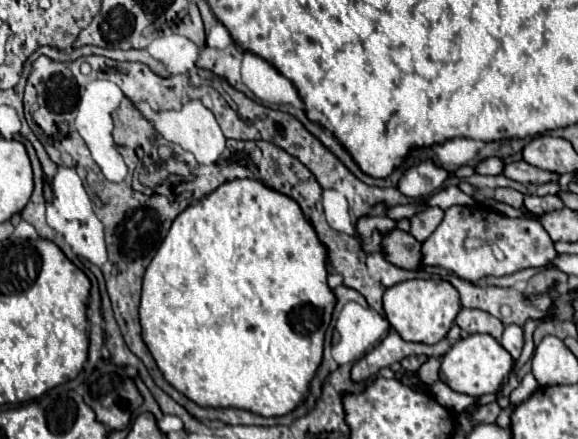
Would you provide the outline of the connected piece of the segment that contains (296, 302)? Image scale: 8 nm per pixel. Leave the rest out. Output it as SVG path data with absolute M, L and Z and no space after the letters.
M234 179L220 185L210 195L202 197L188 209L184 209L172 223L166 239L162 241L158 253L144 273L142 283L142 301L140 301L140 325L142 339L150 349L152 357L158 363L164 379L184 393L188 399L198 403L200 407L236 407L258 413L262 417L276 417L290 413L296 405L300 405L308 395L308 385L322 361L322 345L324 333L332 317L332 309L336 303L334 293L326 283L326 247L318 241L314 227L306 221L304 213L298 209L298 203L290 197L262 185L254 179Z

